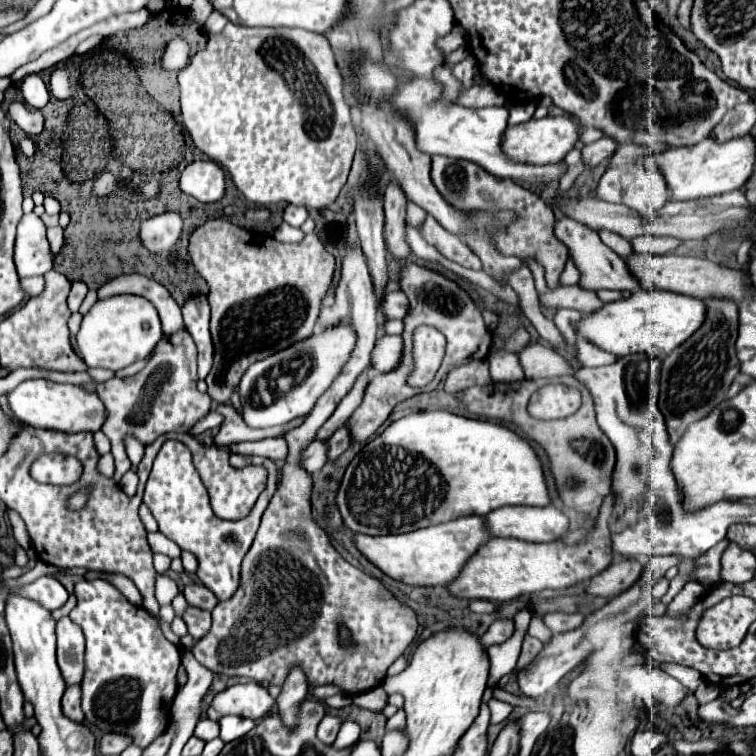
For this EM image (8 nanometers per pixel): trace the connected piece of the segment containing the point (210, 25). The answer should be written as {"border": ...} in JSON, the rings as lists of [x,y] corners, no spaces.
{"border":[[[214,9],[208,17],[204,28],[208,34],[219,33],[223,30],[227,22],[229,22],[228,19],[219,11]]]}

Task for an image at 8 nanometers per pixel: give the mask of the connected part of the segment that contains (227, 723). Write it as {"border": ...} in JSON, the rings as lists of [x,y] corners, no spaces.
{"border":[[[223,716],[219,720],[219,726],[221,726],[219,738],[223,742],[231,742],[231,740],[245,736],[255,726],[255,722],[249,718],[243,718],[243,716]]]}

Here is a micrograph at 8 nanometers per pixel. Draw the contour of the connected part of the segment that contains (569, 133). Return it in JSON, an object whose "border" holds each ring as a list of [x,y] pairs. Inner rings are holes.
{"border":[[[545,116],[541,120],[529,120],[525,124],[509,126],[503,136],[503,150],[509,158],[523,164],[553,164],[561,162],[577,142],[577,124],[567,116]]]}

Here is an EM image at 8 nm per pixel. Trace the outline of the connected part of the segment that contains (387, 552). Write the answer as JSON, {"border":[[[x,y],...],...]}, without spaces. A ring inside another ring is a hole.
{"border":[[[463,516],[459,520],[451,520],[445,524],[429,526],[423,530],[407,532],[407,534],[389,534],[389,536],[363,536],[355,534],[357,548],[385,574],[405,584],[415,586],[447,586],[451,584],[463,570],[465,562],[491,540],[489,526],[483,516]]]}

